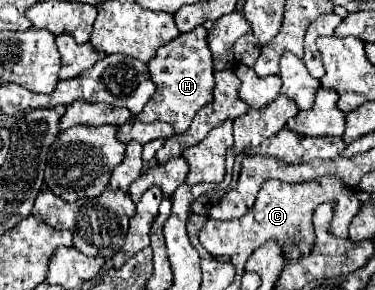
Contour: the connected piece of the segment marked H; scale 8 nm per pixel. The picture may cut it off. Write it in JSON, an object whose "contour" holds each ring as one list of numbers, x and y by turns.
{"contour":[[199,25,189,33,181,33,171,43,159,47,157,55,147,63,147,67,153,83,157,85,157,91,147,103,147,107,139,113,139,119,143,123,165,121,175,129,175,133,187,131,195,113,207,103,211,103,211,95,215,87,213,59,207,47,207,29]]}

